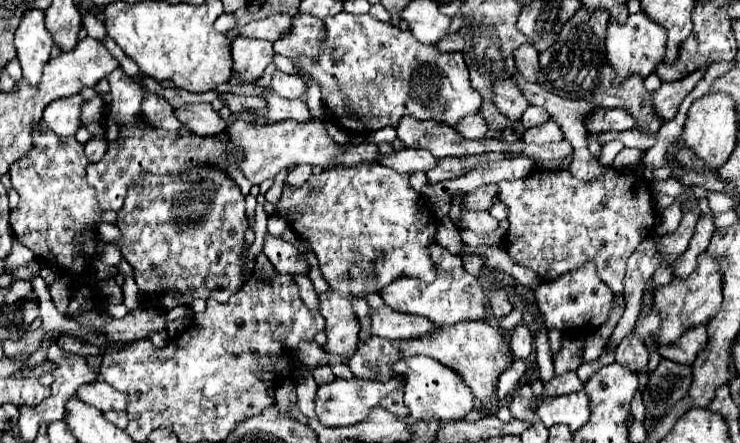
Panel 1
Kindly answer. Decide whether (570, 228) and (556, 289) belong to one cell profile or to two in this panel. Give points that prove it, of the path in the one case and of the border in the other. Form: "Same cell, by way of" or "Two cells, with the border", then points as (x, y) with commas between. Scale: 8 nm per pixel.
Two cells, with the border (543, 281), (555, 280), (555, 278), (559, 278), (559, 276), (571, 270), (578, 270), (586, 261), (592, 261), (597, 267), (599, 278), (617, 295)

